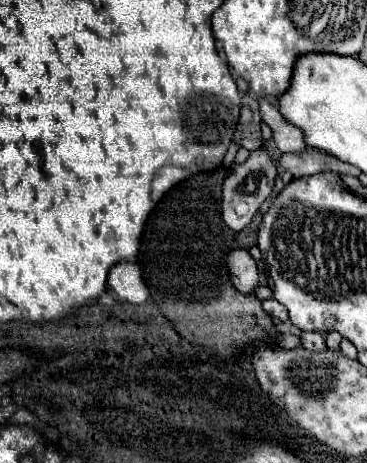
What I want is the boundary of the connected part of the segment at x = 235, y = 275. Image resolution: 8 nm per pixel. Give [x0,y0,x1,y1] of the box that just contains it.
[228,249,258,293]

